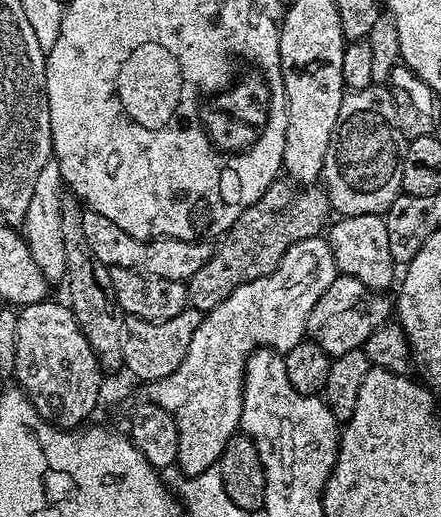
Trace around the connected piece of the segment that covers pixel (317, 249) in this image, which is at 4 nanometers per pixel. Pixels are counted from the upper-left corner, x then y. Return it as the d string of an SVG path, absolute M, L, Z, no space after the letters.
M326 237L306 238L293 244L293 248L285 252L283 262L276 270L249 284L241 284L241 288L237 288L237 292L221 300L217 308L206 311L197 332L193 332L193 341L189 343L189 352L185 352L185 360L181 360L181 368L177 368L177 372L169 372L169 376L146 387L146 397L161 408L165 408L165 412L169 412L169 416L173 416L177 424L179 429L177 465L184 474L200 474L216 465L219 457L225 452L225 444L229 444L229 440L234 438L240 429L243 377L251 353L260 348L280 352L297 348L297 344L307 338L307 321L309 312L313 312L313 304L321 300L325 288L329 288L329 284L333 284L336 277L331 243Z

